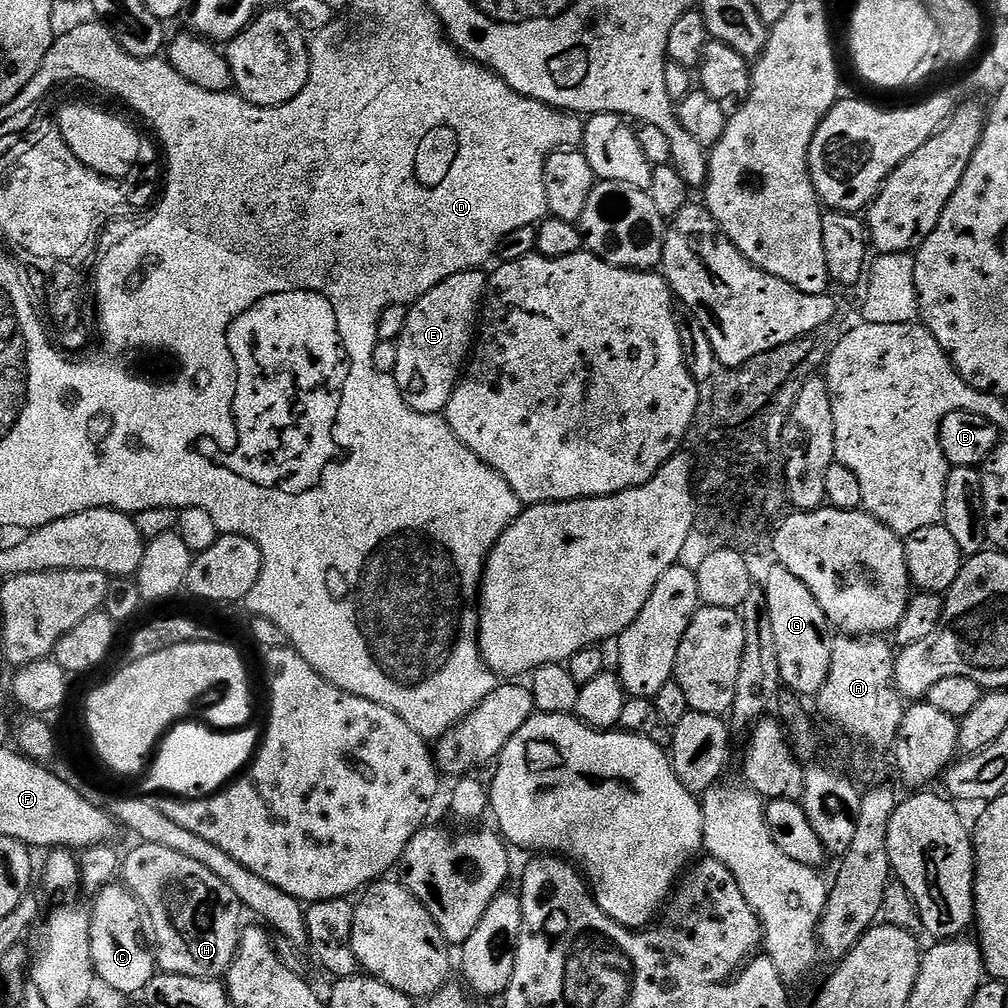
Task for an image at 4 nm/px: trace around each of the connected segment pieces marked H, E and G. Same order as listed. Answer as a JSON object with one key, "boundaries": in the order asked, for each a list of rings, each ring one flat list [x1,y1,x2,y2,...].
{"boundaries":[[[143,842,137,845,129,856,123,857,122,883,136,895,143,915,150,925,159,971,169,976,189,976,203,980,220,980,227,977,228,967,234,962,236,952,240,949,242,931,242,905,234,890,230,890,230,886,226,886,226,882,222,882,218,874,210,874,210,870,206,870,202,862,194,862,194,858,185,858,167,846]],[[484,270,454,274,446,282,438,282,422,299,408,309,406,326,398,341,398,366,395,370,396,381,402,390,402,398,414,410,440,414,445,411,453,390,460,382,466,368,466,361,474,348,474,337,478,332,478,321,482,315,484,293,488,291,489,273]],[[773,566,768,572,768,577,762,581,762,587,766,594,766,602,770,606,770,622,774,622,774,646,778,650,778,670,783,687,787,691,789,688,792,691,789,693,800,698,815,697,816,693,822,690,832,665,833,637,828,636,830,625,826,614,822,610,822,606,818,606,818,598,814,598,814,594,810,594,806,582,802,582,802,578,794,578,794,574,790,574,790,570]]]}

